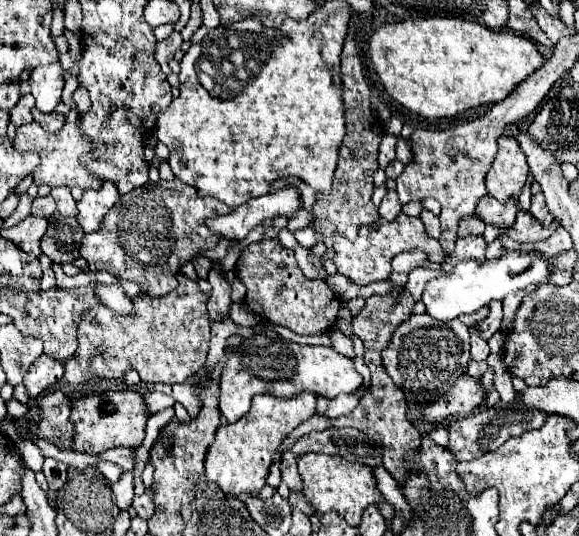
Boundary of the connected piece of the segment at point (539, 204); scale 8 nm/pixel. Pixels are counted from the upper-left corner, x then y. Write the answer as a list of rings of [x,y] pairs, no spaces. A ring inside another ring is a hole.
[[[541,192],[535,194],[535,196],[531,196],[531,208],[529,208],[529,212],[531,212],[539,222],[543,222],[543,226],[545,226],[545,224],[551,224],[551,222],[555,220],[553,214],[549,214],[549,210],[547,210],[545,198],[543,198]]]

